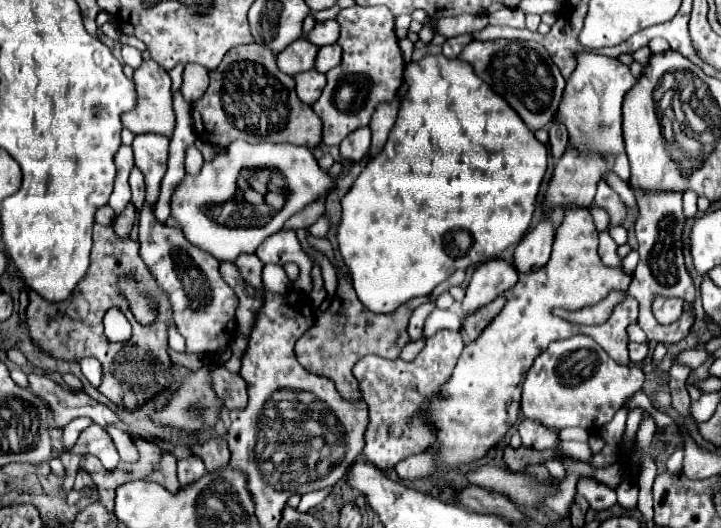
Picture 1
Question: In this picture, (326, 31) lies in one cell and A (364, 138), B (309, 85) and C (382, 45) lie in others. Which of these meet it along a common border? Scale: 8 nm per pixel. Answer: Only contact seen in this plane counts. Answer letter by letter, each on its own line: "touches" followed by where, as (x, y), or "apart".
A: apart
B: apart
C: touches (339, 29)

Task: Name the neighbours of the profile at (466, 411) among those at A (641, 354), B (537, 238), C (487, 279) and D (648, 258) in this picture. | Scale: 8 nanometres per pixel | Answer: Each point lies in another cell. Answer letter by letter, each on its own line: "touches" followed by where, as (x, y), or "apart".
A: touches (627, 352)
B: touches (548, 259)
C: touches (513, 286)
D: touches (634, 298)

